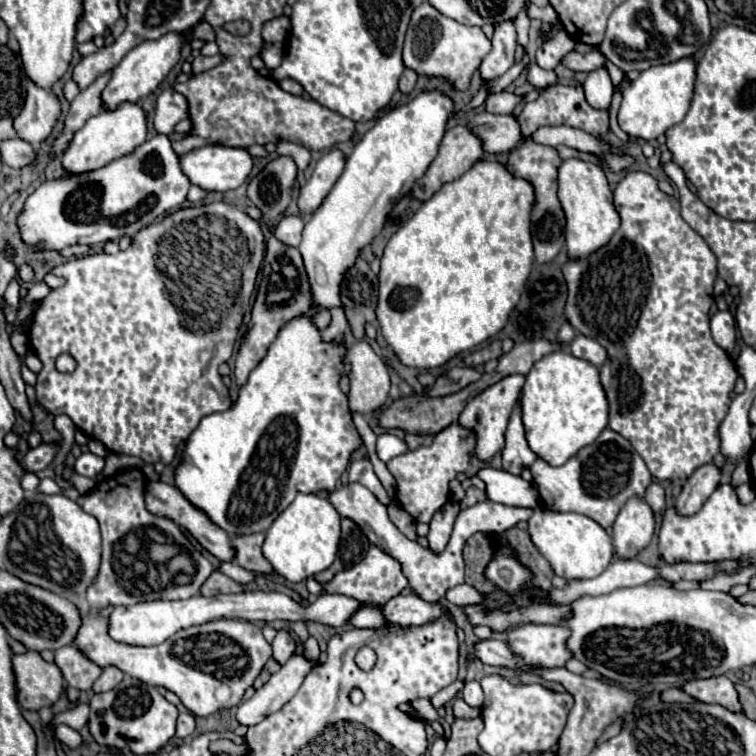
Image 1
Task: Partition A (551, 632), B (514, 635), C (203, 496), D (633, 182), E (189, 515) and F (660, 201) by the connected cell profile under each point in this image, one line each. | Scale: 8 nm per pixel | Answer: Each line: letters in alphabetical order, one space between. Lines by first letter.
A B
C
D F
E

